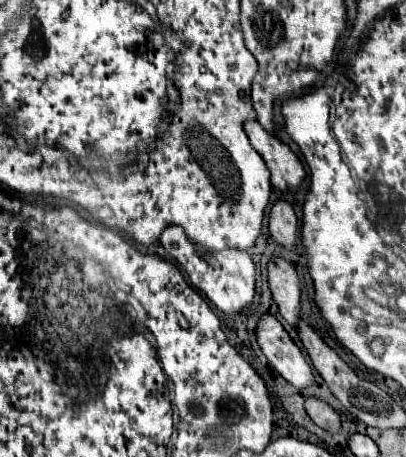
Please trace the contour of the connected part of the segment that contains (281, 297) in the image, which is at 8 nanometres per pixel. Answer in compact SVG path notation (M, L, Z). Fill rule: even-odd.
M278 255L268 261L268 287L280 315L290 325L296 325L300 319L300 281L294 267Z

